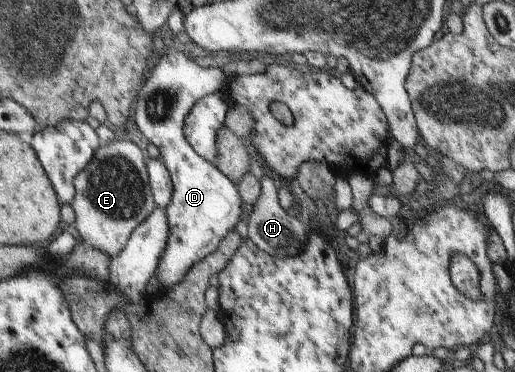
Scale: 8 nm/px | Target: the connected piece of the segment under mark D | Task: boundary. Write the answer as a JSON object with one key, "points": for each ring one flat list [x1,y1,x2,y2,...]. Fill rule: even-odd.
{"points":[[167,50,157,59,155,68,149,74,149,82,145,82,137,100,137,128,159,150,173,186,172,201,166,208,171,233,156,270,157,294,165,294,177,286,197,262,219,248,221,240,235,230,239,220,245,216,238,185,216,165,197,154,184,135,184,122,197,102,210,94,219,93,225,79,225,72,219,66,201,68,179,50]]}

